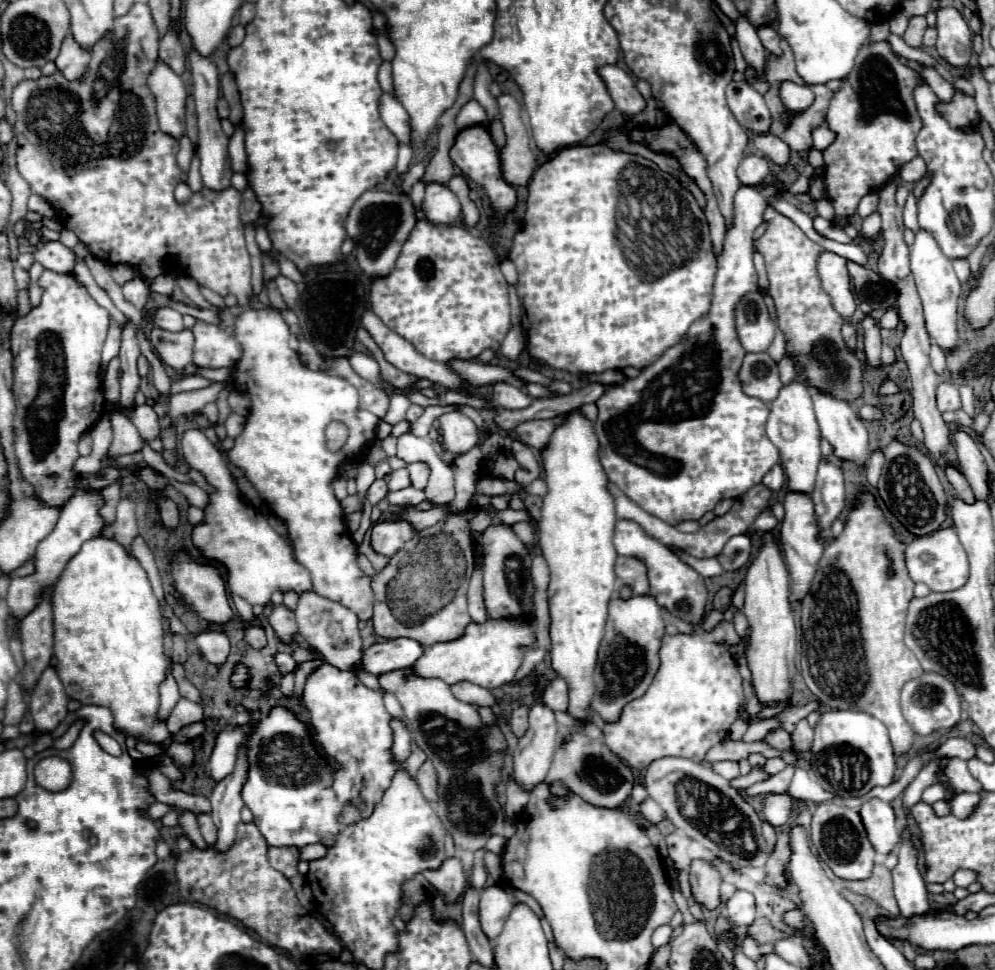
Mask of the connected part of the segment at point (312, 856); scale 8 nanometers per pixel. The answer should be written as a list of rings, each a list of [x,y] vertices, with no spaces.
[[[313,844],[313,846],[307,846],[301,850],[301,860],[317,860],[317,858],[323,858],[325,854],[327,854],[325,846]]]

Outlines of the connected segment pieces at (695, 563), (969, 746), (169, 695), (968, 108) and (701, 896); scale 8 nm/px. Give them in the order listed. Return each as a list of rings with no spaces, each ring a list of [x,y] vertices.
[[[669,548],[671,552],[675,552],[675,556],[679,556],[685,564],[689,564],[691,568],[695,568],[701,576],[705,576],[705,578],[709,578],[709,576],[719,576],[719,574],[723,574],[723,568],[721,568],[721,564],[717,562],[717,558],[693,558],[693,556],[689,556],[689,554],[685,554],[683,550],[679,550],[679,548]]]
[[[960,737],[949,738],[941,746],[937,746],[933,750],[933,756],[949,756],[949,758],[963,758],[963,760],[971,760],[975,756],[975,744],[970,740],[964,740]]]
[[[169,674],[167,680],[161,684],[161,710],[159,710],[159,718],[161,720],[167,720],[167,716],[171,714],[173,706],[179,702],[179,690],[177,690],[177,684],[173,680],[173,676]]]
[[[959,92],[959,104],[939,104],[939,112],[943,112],[943,116],[947,116],[947,122],[953,128],[965,128],[971,126],[979,112],[975,108],[975,100],[971,96],[967,96],[965,92]]]
[[[693,860],[691,864],[691,890],[695,900],[713,910],[721,904],[719,898],[719,884],[721,884],[721,874],[717,868],[707,862],[707,860]]]

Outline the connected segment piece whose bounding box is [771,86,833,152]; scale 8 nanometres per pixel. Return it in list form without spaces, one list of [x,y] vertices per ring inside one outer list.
[[[811,86],[811,90],[815,94],[815,102],[811,104],[811,108],[807,108],[807,112],[791,116],[791,124],[775,122],[771,126],[771,134],[787,142],[789,148],[795,152],[811,148],[811,132],[825,120],[829,100],[833,96],[833,92],[827,86]]]

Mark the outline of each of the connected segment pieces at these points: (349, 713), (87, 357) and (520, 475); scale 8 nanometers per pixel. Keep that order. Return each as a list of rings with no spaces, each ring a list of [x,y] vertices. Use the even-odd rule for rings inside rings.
[[[323,664],[307,678],[303,702],[311,712],[311,728],[315,742],[329,758],[339,764],[335,772],[333,790],[345,802],[341,822],[347,826],[361,818],[367,818],[373,812],[373,806],[379,802],[381,794],[389,788],[391,778],[397,770],[397,764],[391,756],[391,714],[385,710],[381,690],[371,690],[365,684],[359,684],[359,678],[353,672],[343,672],[331,664]],[[361,784],[365,784],[367,798],[365,804],[357,808],[349,800],[359,794]]]
[[[45,270],[39,278],[39,286],[43,288],[43,298],[41,304],[31,308],[29,314],[21,316],[15,320],[13,328],[11,328],[11,352],[13,352],[13,396],[15,396],[15,404],[17,404],[17,414],[15,414],[15,456],[21,468],[21,474],[25,476],[25,480],[29,480],[35,488],[35,494],[41,498],[41,502],[55,506],[55,504],[65,504],[73,492],[75,492],[75,480],[77,480],[77,472],[73,470],[73,462],[79,458],[77,452],[77,442],[81,438],[83,432],[87,432],[103,414],[105,414],[105,396],[103,396],[103,388],[101,388],[101,380],[99,380],[99,366],[101,366],[101,348],[107,336],[107,326],[109,326],[109,312],[105,308],[101,308],[85,290],[83,284],[79,284],[75,280],[73,274],[57,274],[51,270]]]
[[[513,440],[511,454],[519,462],[519,470],[515,472],[515,480],[519,480],[519,484],[527,484],[529,486],[533,480],[537,480],[541,476],[539,460],[537,460],[535,452],[527,444],[523,444],[519,440]]]

